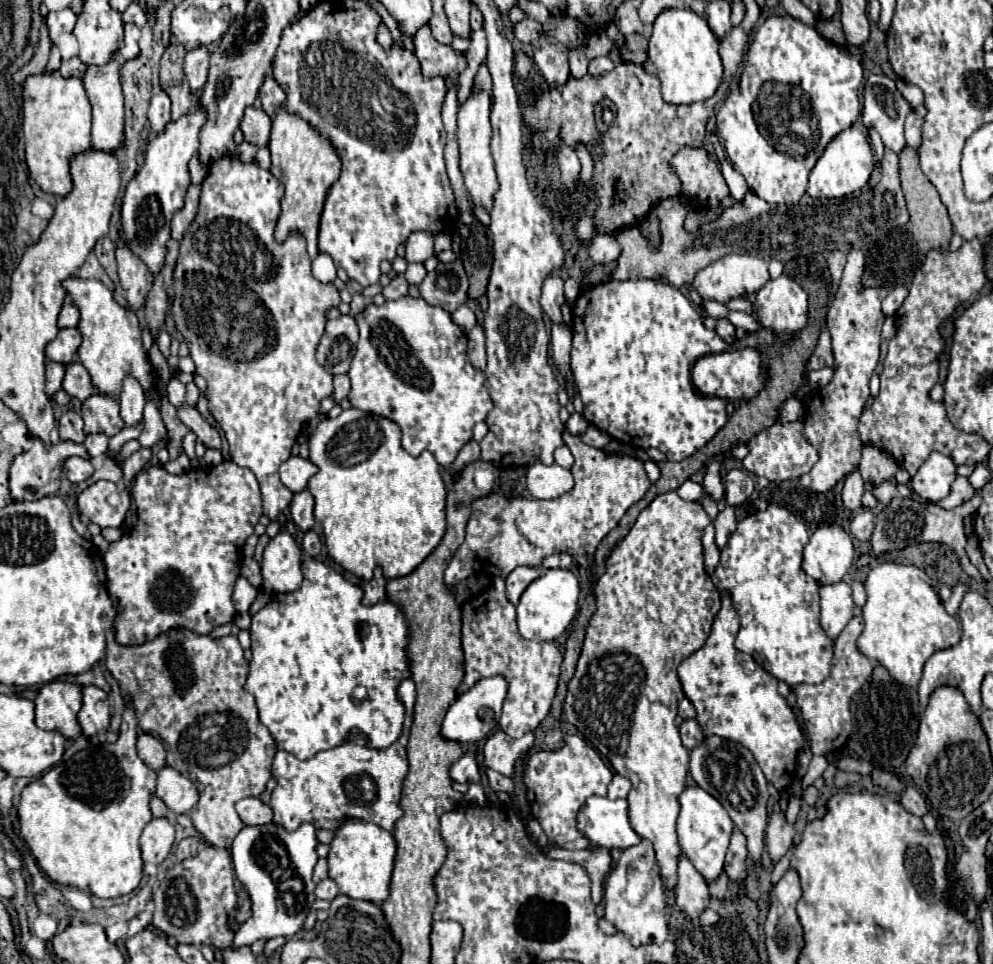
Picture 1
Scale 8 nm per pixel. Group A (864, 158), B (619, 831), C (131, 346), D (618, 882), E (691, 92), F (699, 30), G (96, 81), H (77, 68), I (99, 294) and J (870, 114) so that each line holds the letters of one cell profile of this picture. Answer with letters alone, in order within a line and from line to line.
A
B
C I
D
E F
G
H
J

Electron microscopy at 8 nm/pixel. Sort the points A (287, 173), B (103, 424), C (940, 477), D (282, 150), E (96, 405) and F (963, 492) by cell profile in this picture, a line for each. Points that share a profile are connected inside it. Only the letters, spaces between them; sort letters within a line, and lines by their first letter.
A D
B E
C
F

